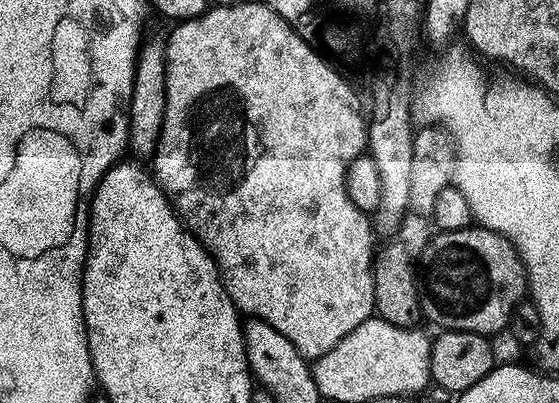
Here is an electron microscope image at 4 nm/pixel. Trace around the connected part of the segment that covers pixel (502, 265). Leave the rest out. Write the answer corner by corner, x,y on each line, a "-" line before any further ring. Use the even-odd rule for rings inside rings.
479,226
453,232
437,231
419,256
418,281
420,311
425,321
437,324
440,330
473,332
489,338
495,337
495,332
503,333
507,329
514,306
518,306
528,292
528,276
514,245
502,234

